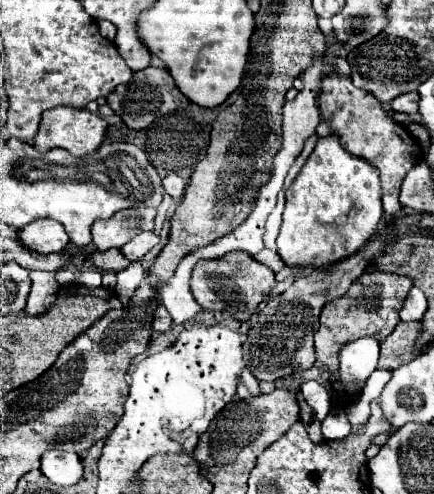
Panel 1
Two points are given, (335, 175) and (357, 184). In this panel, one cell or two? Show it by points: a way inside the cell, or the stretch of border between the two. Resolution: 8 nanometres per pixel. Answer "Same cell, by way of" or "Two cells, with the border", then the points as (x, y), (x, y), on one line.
Same cell, by way of (347, 183)

